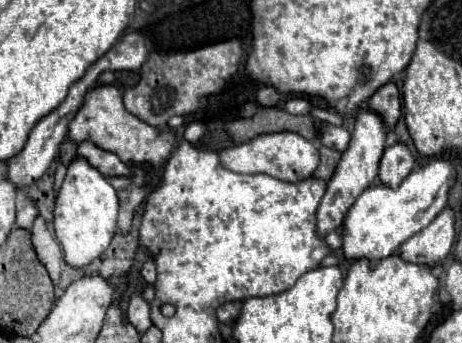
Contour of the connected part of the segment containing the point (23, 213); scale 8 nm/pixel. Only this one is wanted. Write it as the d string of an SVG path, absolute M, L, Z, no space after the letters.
M25 199L25 207L17 213L17 227L23 227L23 229L31 229L31 223L37 215L37 205L33 199Z

